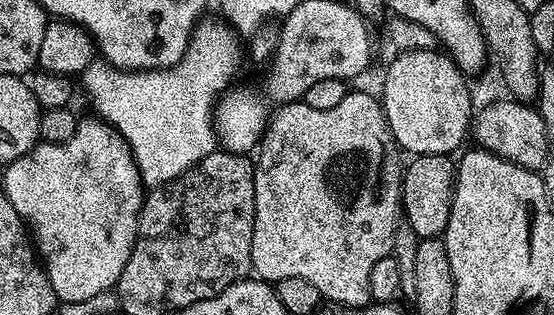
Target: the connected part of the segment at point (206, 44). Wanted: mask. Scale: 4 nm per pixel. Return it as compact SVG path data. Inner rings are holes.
M207 18L197 21L192 39L188 41L188 51L176 66L169 66L167 70L119 70L106 61L93 60L82 75L84 90L92 97L92 106L97 110L93 111L108 125L114 126L128 141L128 147L136 158L136 166L145 183L173 182L179 174L185 174L217 149L214 99L233 85L232 77L240 66L242 42L240 46L240 38L234 27Z

